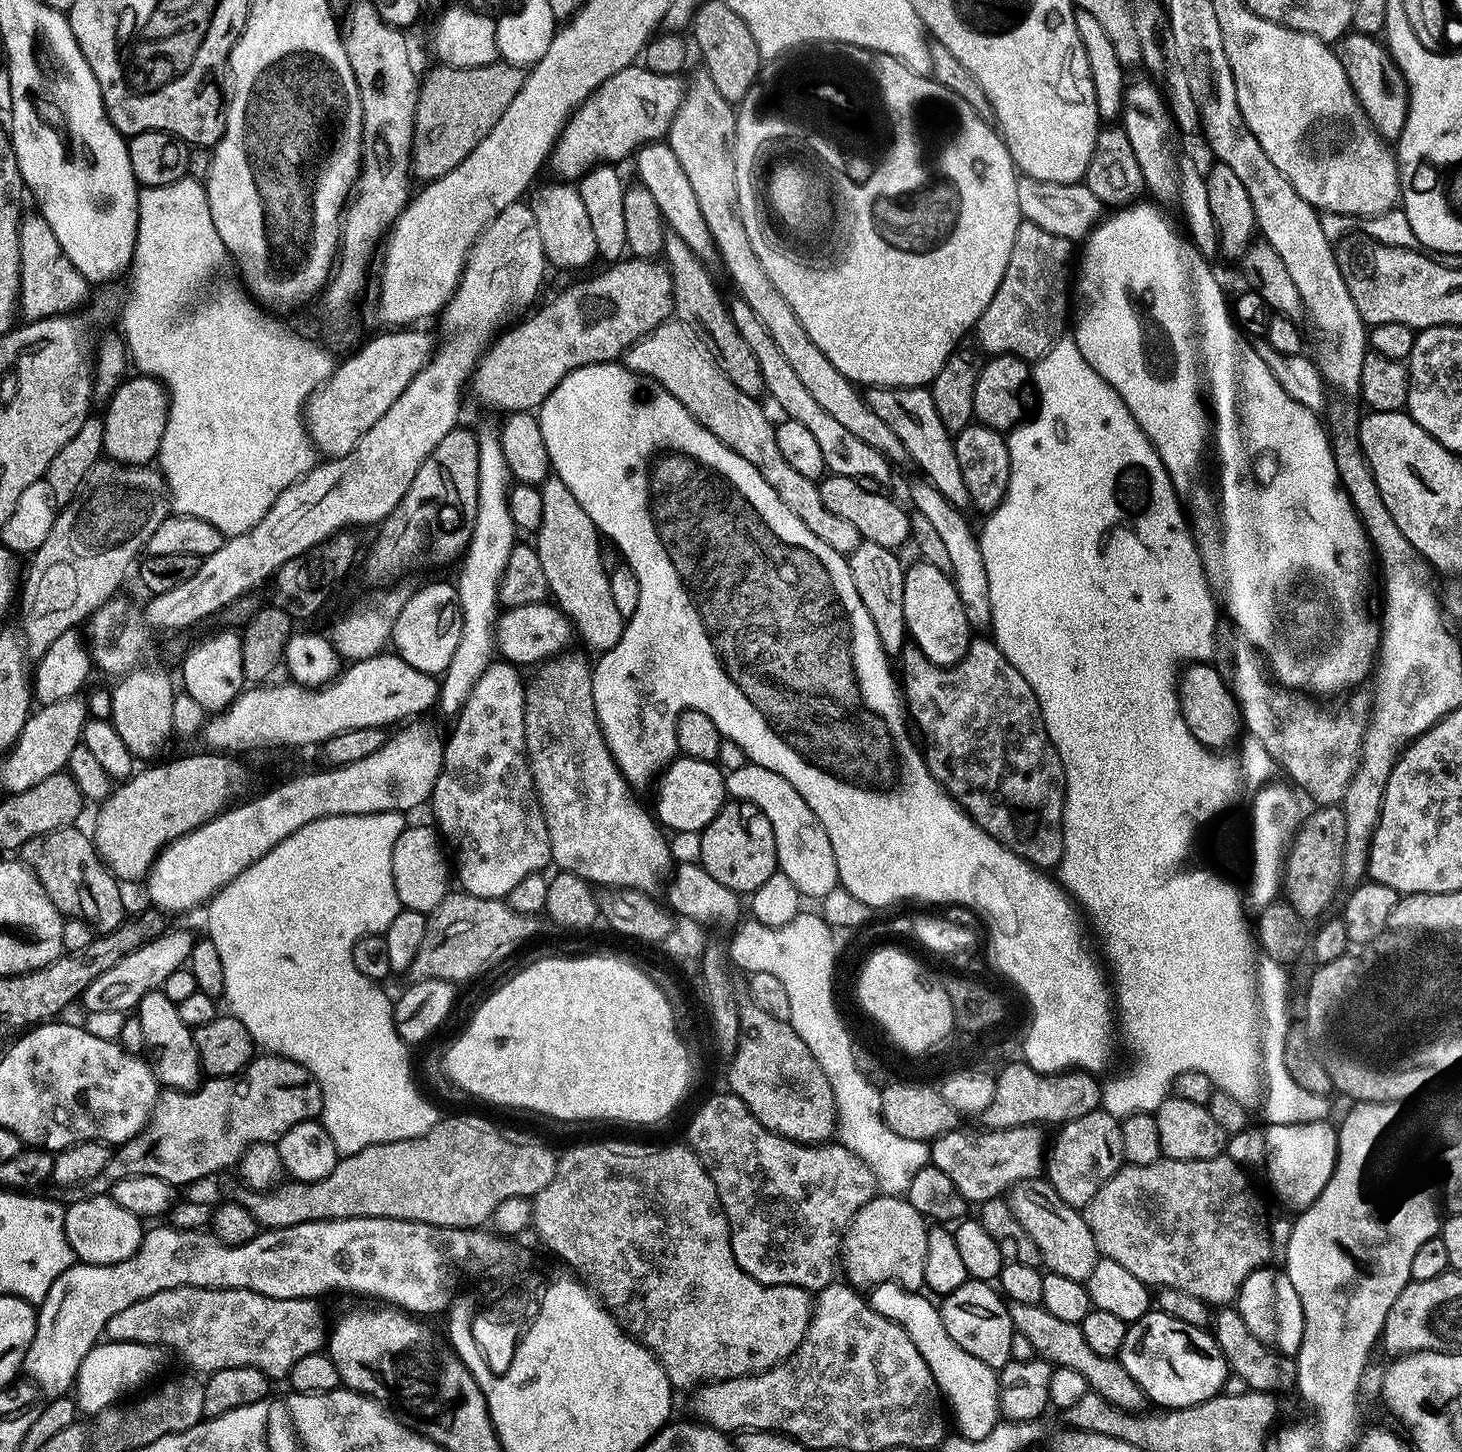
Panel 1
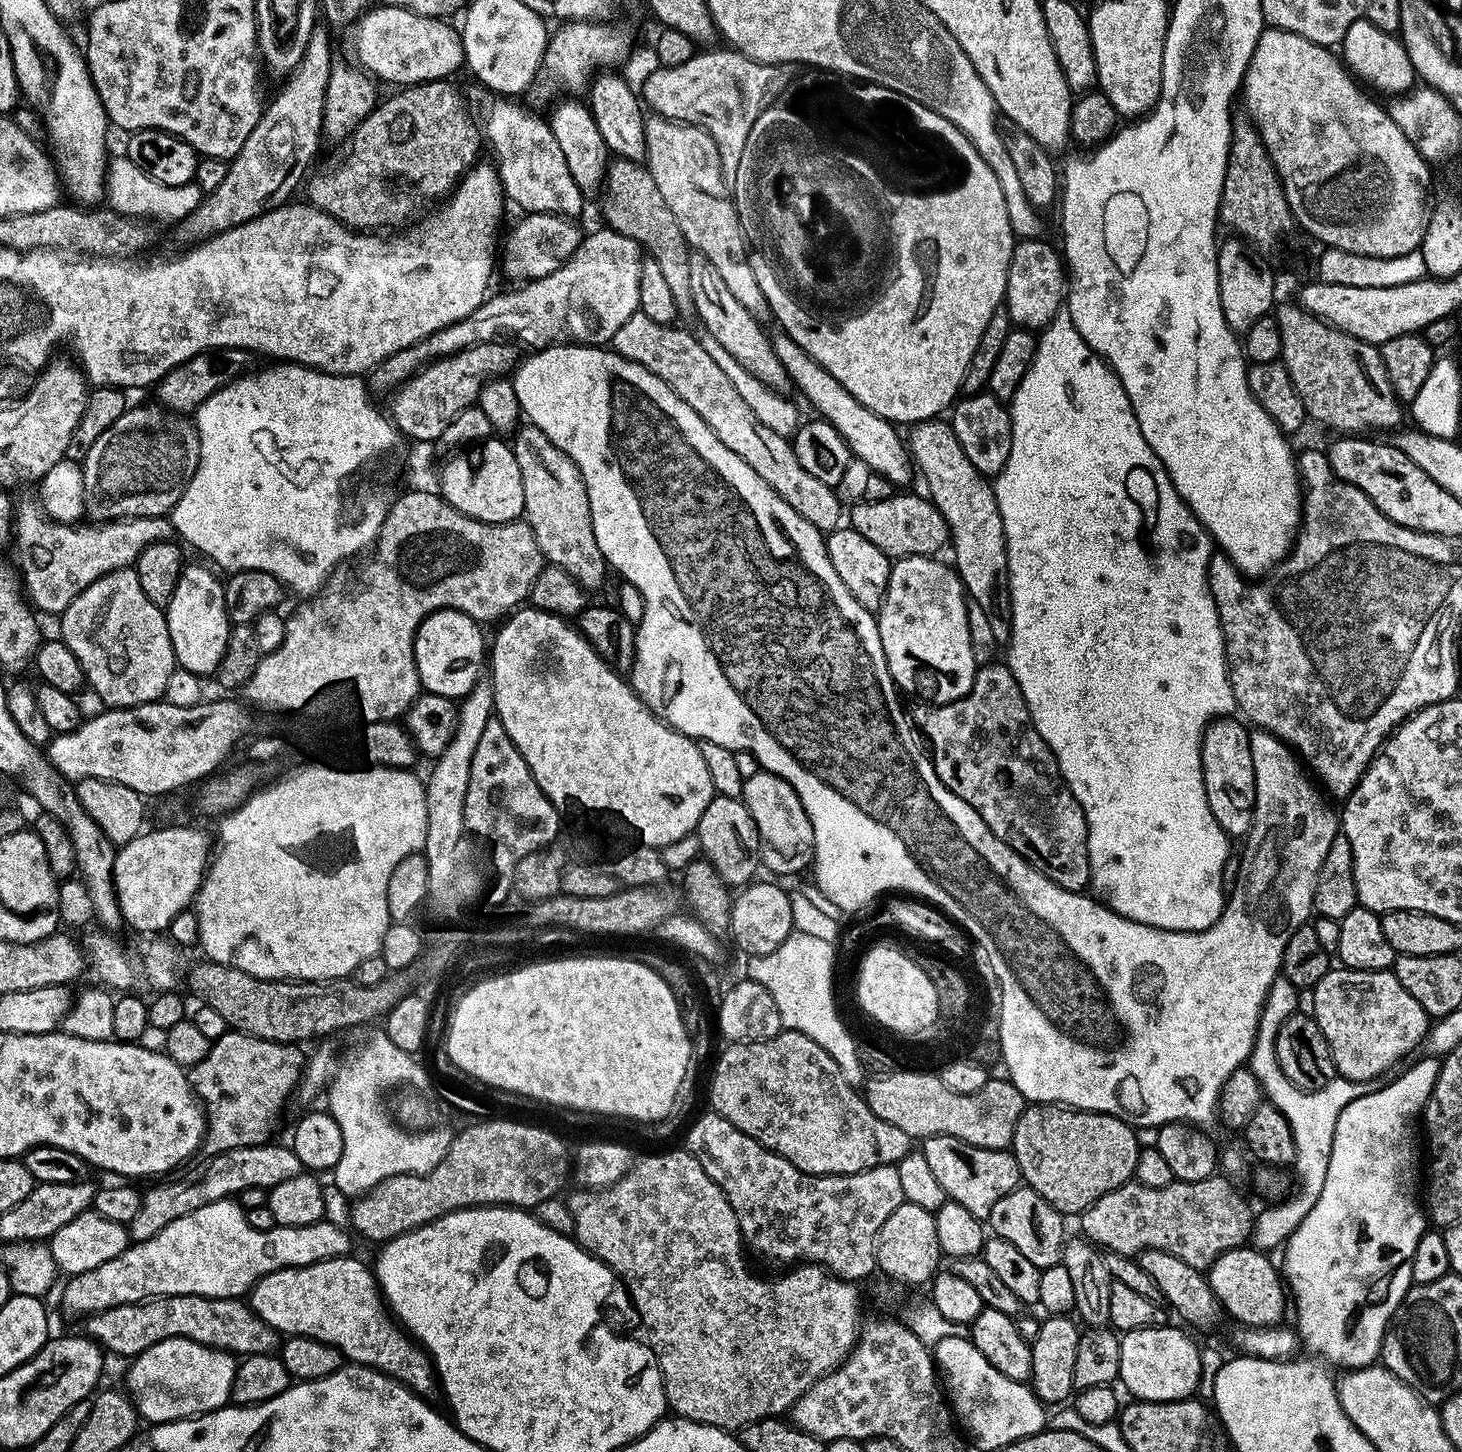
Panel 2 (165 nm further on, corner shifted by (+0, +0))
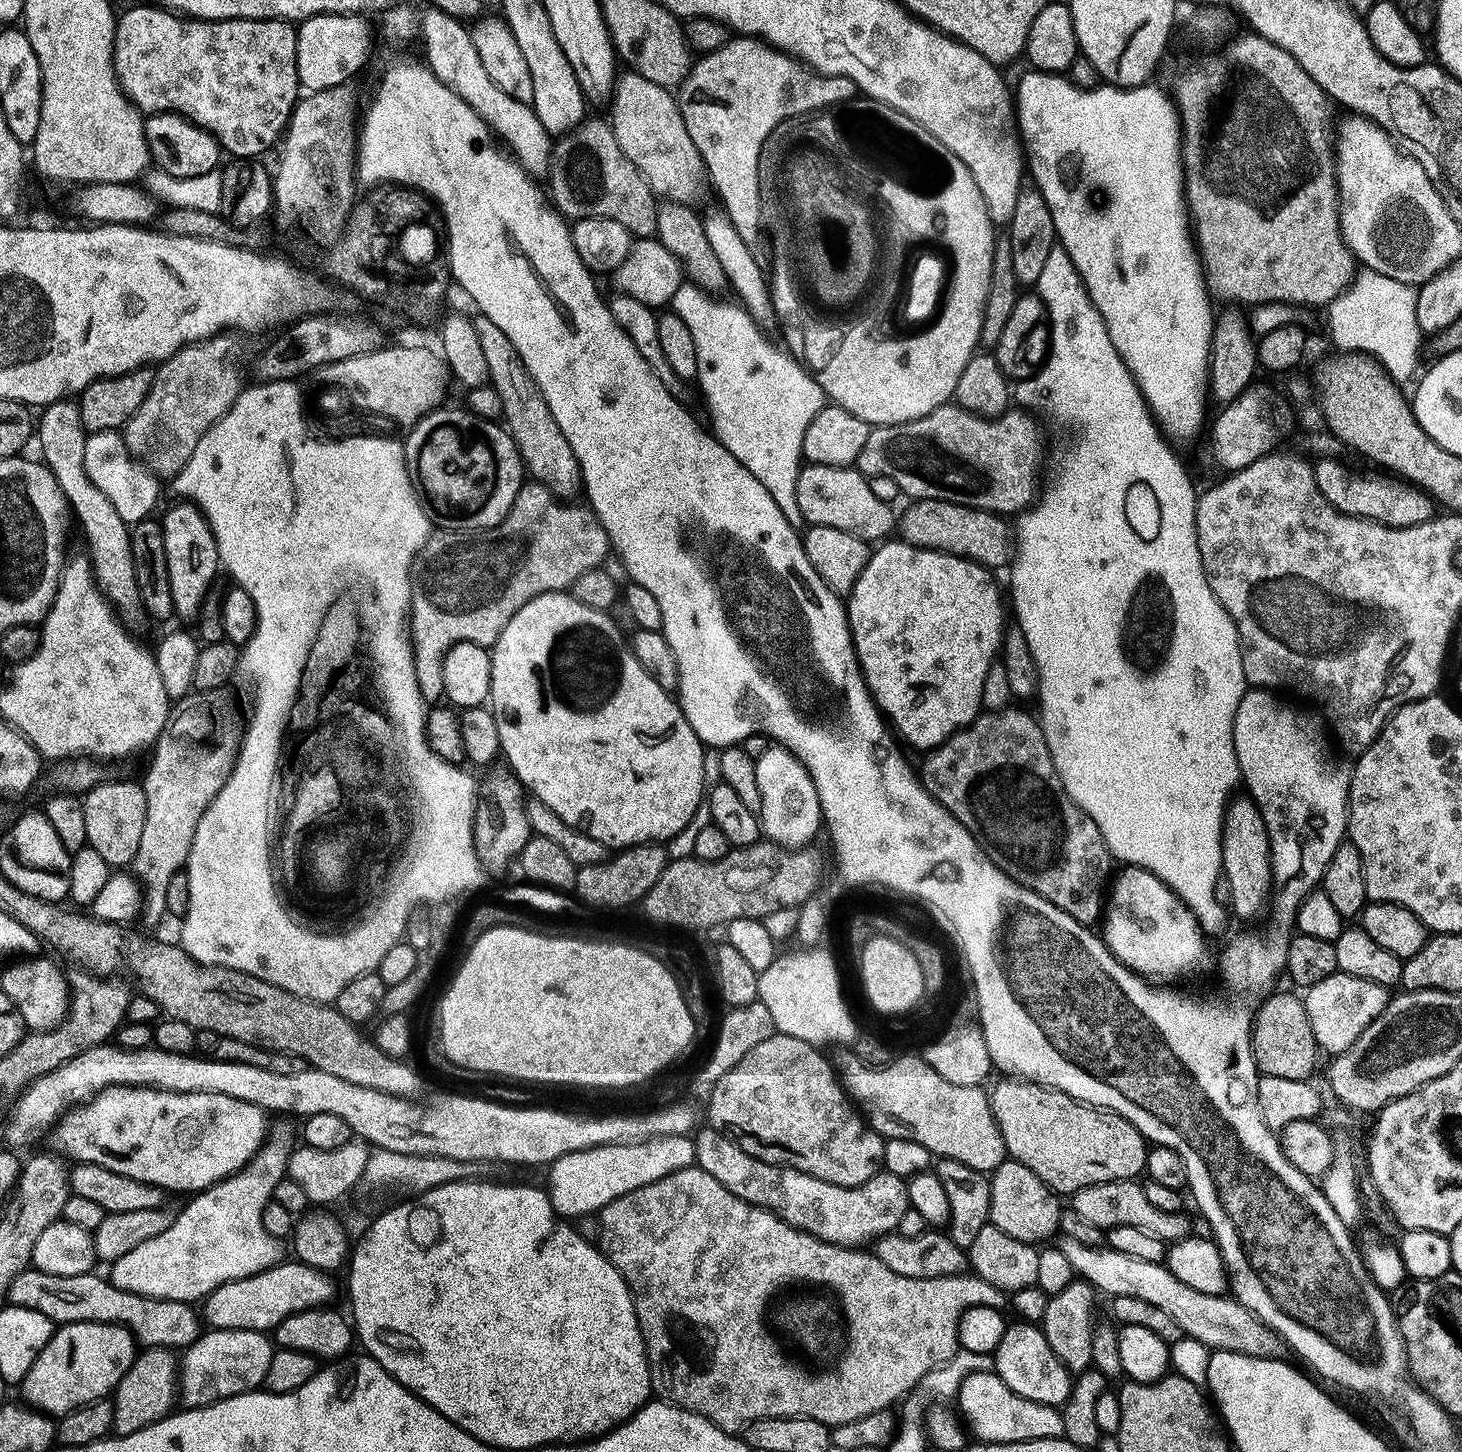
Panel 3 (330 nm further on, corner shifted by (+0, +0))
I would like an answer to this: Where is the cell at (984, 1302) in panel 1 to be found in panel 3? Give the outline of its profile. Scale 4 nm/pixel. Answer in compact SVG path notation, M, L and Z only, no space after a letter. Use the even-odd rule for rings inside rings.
M1023 1322L1009 1323L1002 1334L1002 1342L998 1342L994 1353L996 1365L994 1371L1002 1378L1002 1382L1014 1394L1022 1398L1030 1398L1030 1402L1063 1406L1072 1394L1073 1373L1050 1350L1050 1342L1046 1342L1043 1327Z

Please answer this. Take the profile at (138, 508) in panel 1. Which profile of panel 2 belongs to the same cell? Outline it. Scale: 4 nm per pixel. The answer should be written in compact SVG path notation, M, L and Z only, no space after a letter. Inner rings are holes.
M151 403L145 408L129 407L84 455L84 499L87 515L93 521L125 520L127 516L168 516L196 473L200 439L195 423L187 415Z

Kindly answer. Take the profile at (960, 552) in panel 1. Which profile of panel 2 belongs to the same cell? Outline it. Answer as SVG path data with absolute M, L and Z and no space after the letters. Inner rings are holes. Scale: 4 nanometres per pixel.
M776 330L776 333L773 331L770 339L774 354L778 354L778 360L782 362L791 385L800 388L801 394L812 403L812 408L816 411L813 413L819 419L832 424L834 430L842 434L853 457L857 461L861 460L868 472L877 472L890 478L894 486L910 483L912 476L914 477L913 462L905 437L896 433L899 432L897 425L874 414L874 410L862 406L862 402L858 402L858 398L854 398L854 394L850 394L850 390L846 390L846 386L842 386L842 382L838 382L838 378L834 378L830 370L826 370L813 356L806 354L806 350L802 350L802 346L798 346L798 342L794 342L783 330Z

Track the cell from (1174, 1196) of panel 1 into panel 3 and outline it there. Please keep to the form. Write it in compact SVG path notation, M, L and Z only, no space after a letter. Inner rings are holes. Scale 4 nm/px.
M1135 1179L1115 1180L1098 1186L1086 1186L1082 1190L1071 1193L1072 1208L1080 1220L1093 1224L1096 1228L1107 1230L1114 1226L1138 1226L1138 1230L1146 1230L1165 1242L1183 1240L1189 1235L1187 1215L1184 1212L1166 1212L1158 1210L1146 1199L1143 1183Z

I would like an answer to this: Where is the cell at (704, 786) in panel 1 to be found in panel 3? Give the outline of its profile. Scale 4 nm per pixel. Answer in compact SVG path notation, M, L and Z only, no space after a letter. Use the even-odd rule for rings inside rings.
M567 591L547 592L522 606L510 622L506 622L506 630L498 634L495 644L491 645L490 678L492 691L490 707L494 714L494 722L498 722L498 738L503 759L508 759L507 767L513 776L524 785L535 799L546 802L562 822L574 826L578 831L585 832L590 838L607 844L609 849L623 850L634 844L649 842L667 842L676 836L695 814L695 810L705 799L706 783L703 776L703 756L706 745L700 741L698 734L690 726L679 703L670 697L669 689L658 686L654 678L638 662L632 652L626 636L611 620L608 612L599 612L582 602L578 602Z

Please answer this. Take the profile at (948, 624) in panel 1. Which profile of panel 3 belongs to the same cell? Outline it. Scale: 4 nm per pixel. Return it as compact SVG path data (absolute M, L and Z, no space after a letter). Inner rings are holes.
M884 542L879 545L880 548L871 553L869 555L868 561L866 562L866 566L862 570L862 574L858 578L858 582L854 582L854 586L852 587L852 591L848 593L846 597L846 607L848 610L848 625L850 626L850 630L852 631L852 644L856 647L856 657L860 659L860 673L864 676L864 681L868 684L868 689L872 692L872 700L875 702L876 707L880 709L881 713L886 717L887 723L891 725L893 729L898 733L900 731L899 739L903 741L905 745L913 744L916 748L924 748L923 750L931 750L937 748L939 744L942 742L946 742L952 737L959 728L965 728L967 724L972 723L973 720L976 719L977 716L980 715L982 711L981 704L983 702L983 687L986 681L986 674L989 673L992 664L997 663L998 657L1002 652L1002 645L1004 642L1004 629L1006 627L1006 621L1004 621L1004 604L1006 608L1006 600L1000 597L1000 588L996 585L996 580L991 571L985 568L983 564L978 564L974 560L963 560L960 556L947 556L944 552L931 552L930 550L926 550L925 548L916 548L913 544L905 544L903 542L897 542L897 544L888 544L892 542Z

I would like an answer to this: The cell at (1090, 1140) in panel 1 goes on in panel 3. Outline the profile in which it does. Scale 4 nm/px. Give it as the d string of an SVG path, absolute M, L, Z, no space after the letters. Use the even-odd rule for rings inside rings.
M1004 1078L1001 1084L994 1085L990 1088L990 1099L992 1113L1004 1139L1005 1153L1011 1159L1022 1162L1022 1166L1034 1170L1034 1174L1038 1174L1038 1178L1042 1178L1042 1182L1046 1182L1046 1186L1057 1194L1071 1194L1086 1186L1115 1180L1130 1180L1144 1172L1149 1145L1144 1135L1116 1112L1094 1108L1062 1090L1019 1078Z

